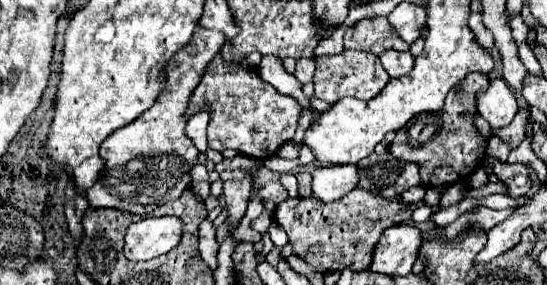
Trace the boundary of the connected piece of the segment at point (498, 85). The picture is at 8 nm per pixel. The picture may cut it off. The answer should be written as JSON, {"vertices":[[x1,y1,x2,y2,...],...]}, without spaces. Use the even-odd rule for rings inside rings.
{"vertices":[[492,78,490,88,478,92,478,114,490,122,492,128,506,128,514,114,518,112,518,102,514,92,502,78]]}

